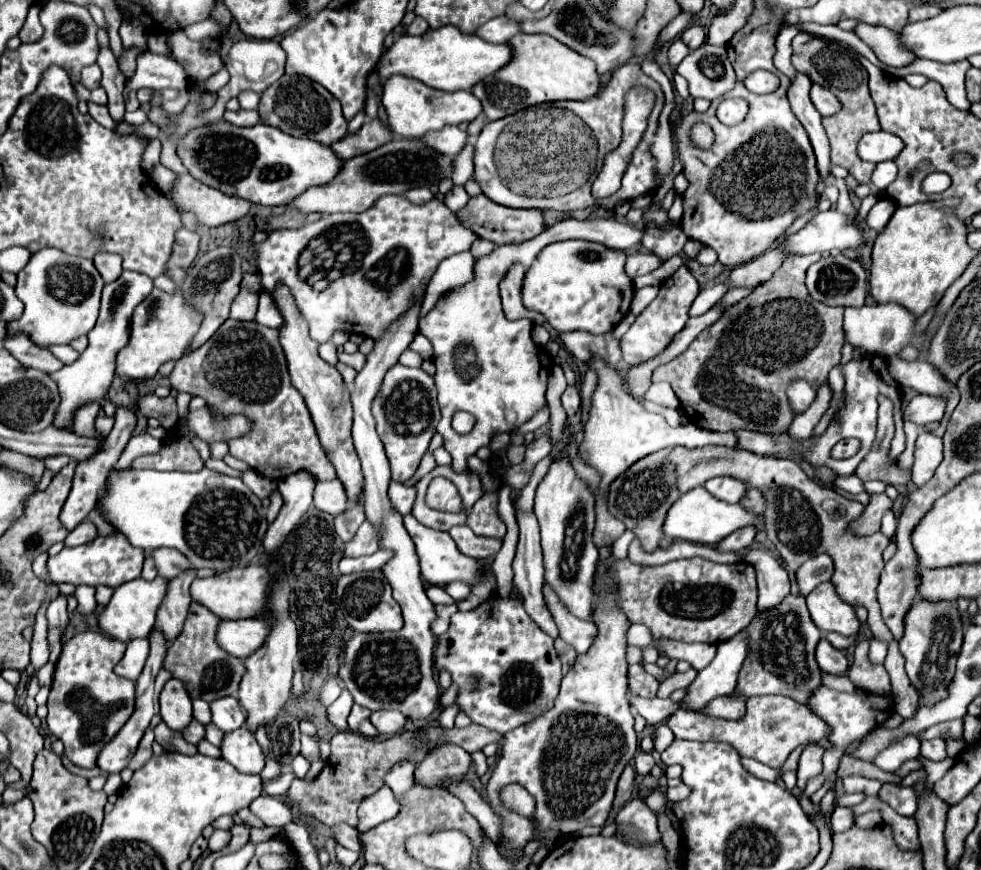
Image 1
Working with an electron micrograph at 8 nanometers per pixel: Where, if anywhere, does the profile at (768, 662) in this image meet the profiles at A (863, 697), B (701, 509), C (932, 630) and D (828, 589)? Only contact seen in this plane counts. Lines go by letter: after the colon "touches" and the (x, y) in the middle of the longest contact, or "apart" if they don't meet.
A: touches (811, 693)
B: apart
C: apart
D: touches (811, 617)

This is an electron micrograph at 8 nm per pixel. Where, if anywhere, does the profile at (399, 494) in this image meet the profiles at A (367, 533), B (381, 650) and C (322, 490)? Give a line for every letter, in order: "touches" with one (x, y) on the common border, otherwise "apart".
A: apart
B: touches (391, 501)
C: apart

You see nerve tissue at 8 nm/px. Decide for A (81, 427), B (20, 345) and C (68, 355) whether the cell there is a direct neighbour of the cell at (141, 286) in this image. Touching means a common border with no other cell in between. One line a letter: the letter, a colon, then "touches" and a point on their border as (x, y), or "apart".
A: touches (84, 406)
B: touches (57, 370)
C: touches (73, 361)

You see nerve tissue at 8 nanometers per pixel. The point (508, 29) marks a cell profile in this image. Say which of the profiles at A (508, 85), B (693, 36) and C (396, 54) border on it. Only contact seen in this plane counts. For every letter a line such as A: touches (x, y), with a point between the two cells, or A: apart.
A: touches (514, 36)
B: apart
C: touches (488, 40)

